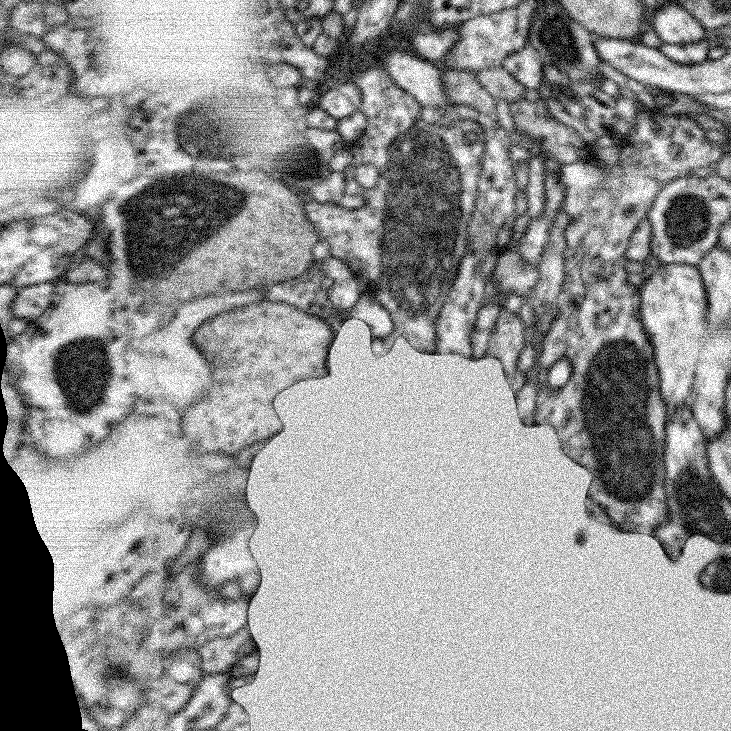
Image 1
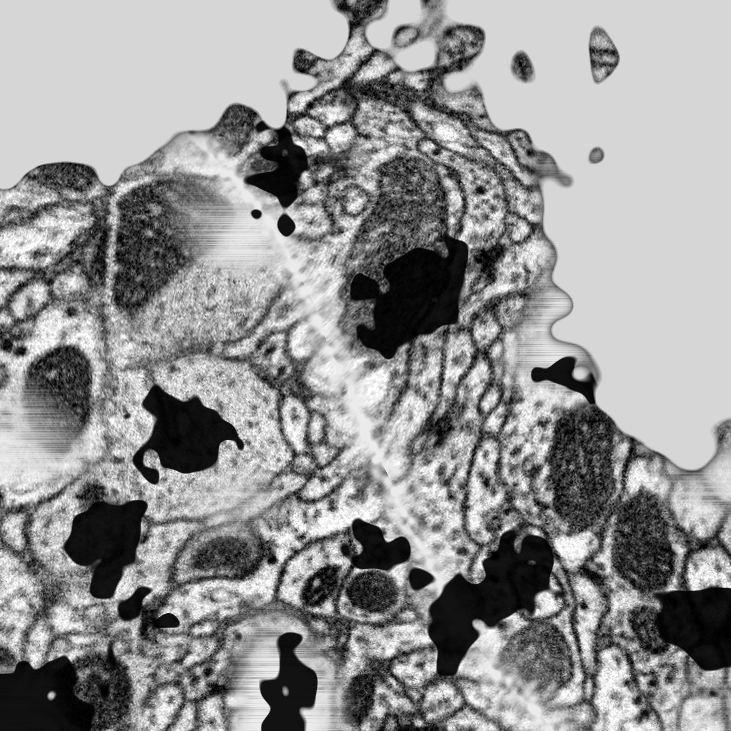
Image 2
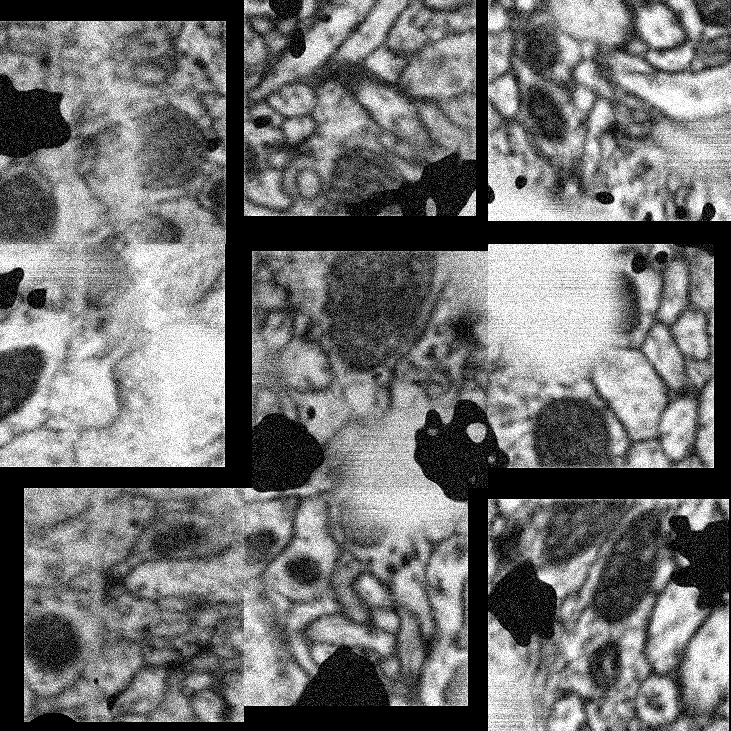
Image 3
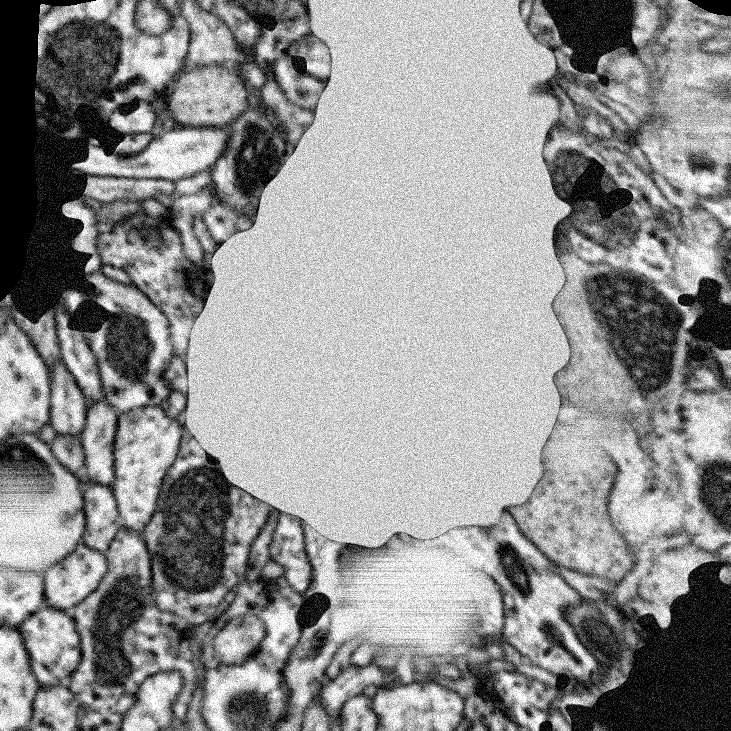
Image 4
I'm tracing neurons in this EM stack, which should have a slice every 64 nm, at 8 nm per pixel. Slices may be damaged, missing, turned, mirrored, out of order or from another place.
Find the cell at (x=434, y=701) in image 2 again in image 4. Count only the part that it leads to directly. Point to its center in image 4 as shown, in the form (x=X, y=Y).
(x=358, y=727)

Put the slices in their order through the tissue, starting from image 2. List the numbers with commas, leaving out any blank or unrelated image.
2, 3, 1, 4

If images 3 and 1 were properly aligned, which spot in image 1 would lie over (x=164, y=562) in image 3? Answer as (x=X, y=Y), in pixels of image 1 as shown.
(x=225, y=541)

